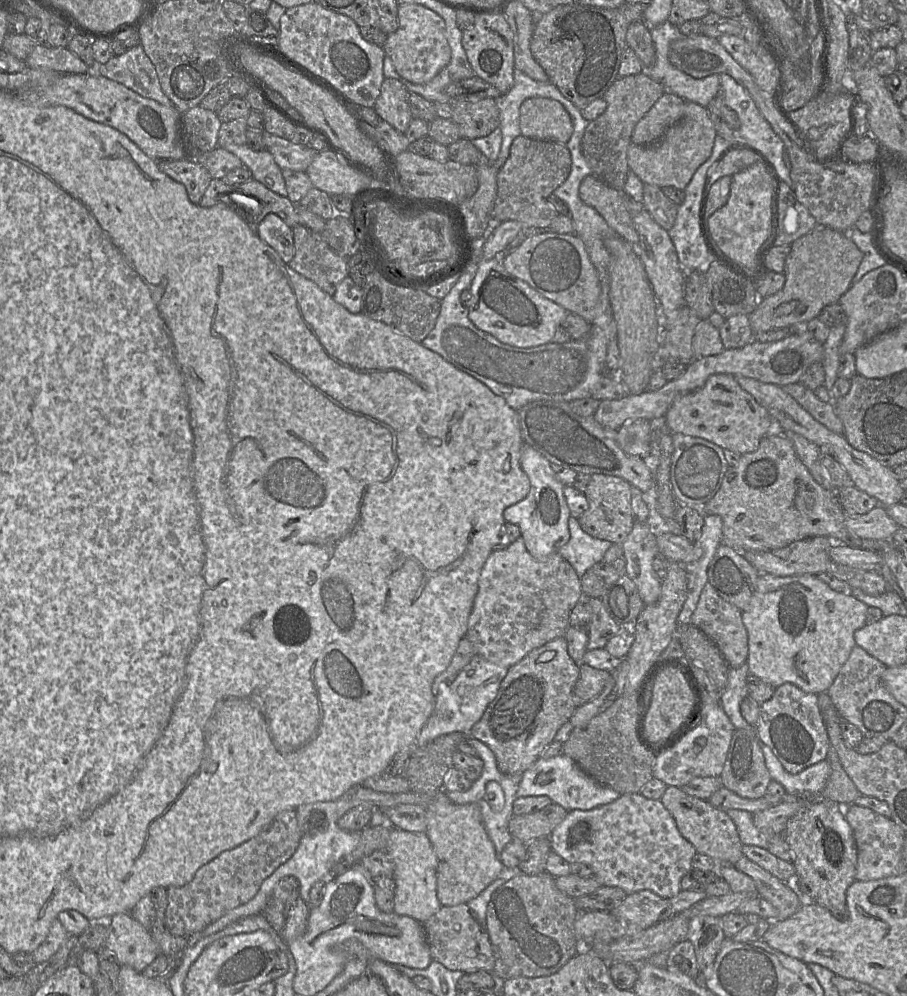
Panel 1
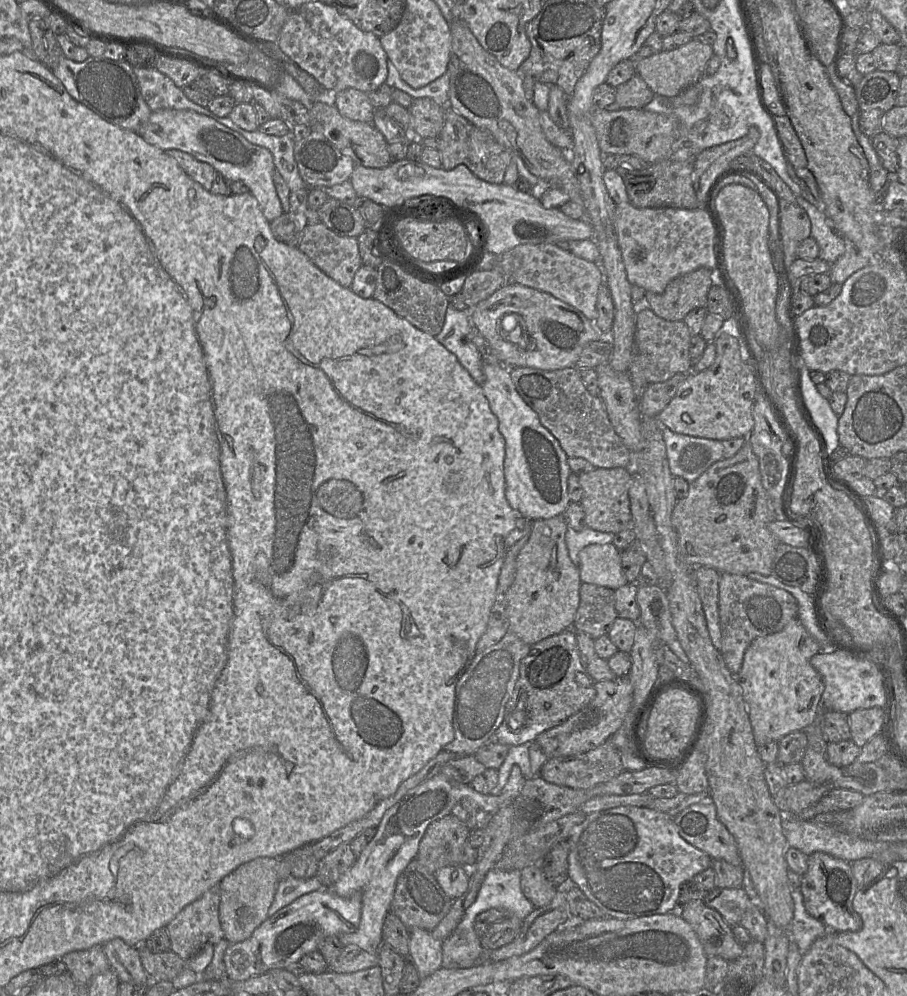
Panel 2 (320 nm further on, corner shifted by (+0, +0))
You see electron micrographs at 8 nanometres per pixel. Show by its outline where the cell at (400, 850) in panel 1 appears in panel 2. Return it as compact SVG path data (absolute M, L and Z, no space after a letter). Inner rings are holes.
M413 928L409 932L409 962L411 962L421 980L435 973L442 964L442 941L435 938L431 931Z

